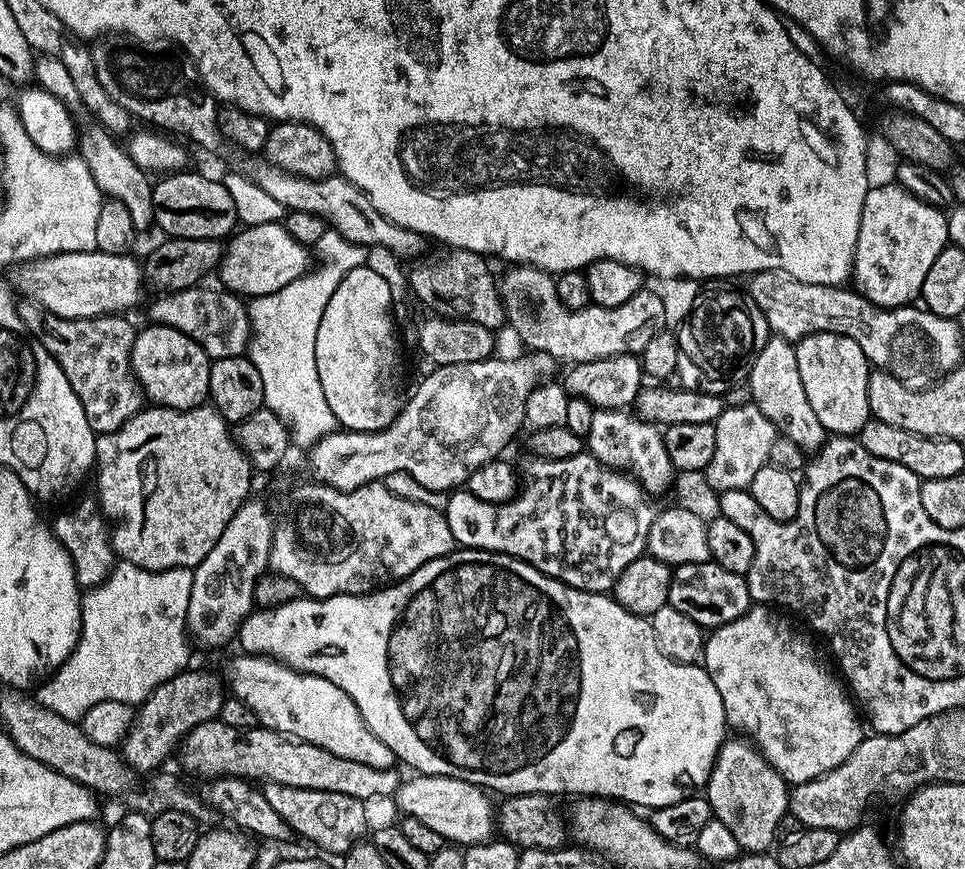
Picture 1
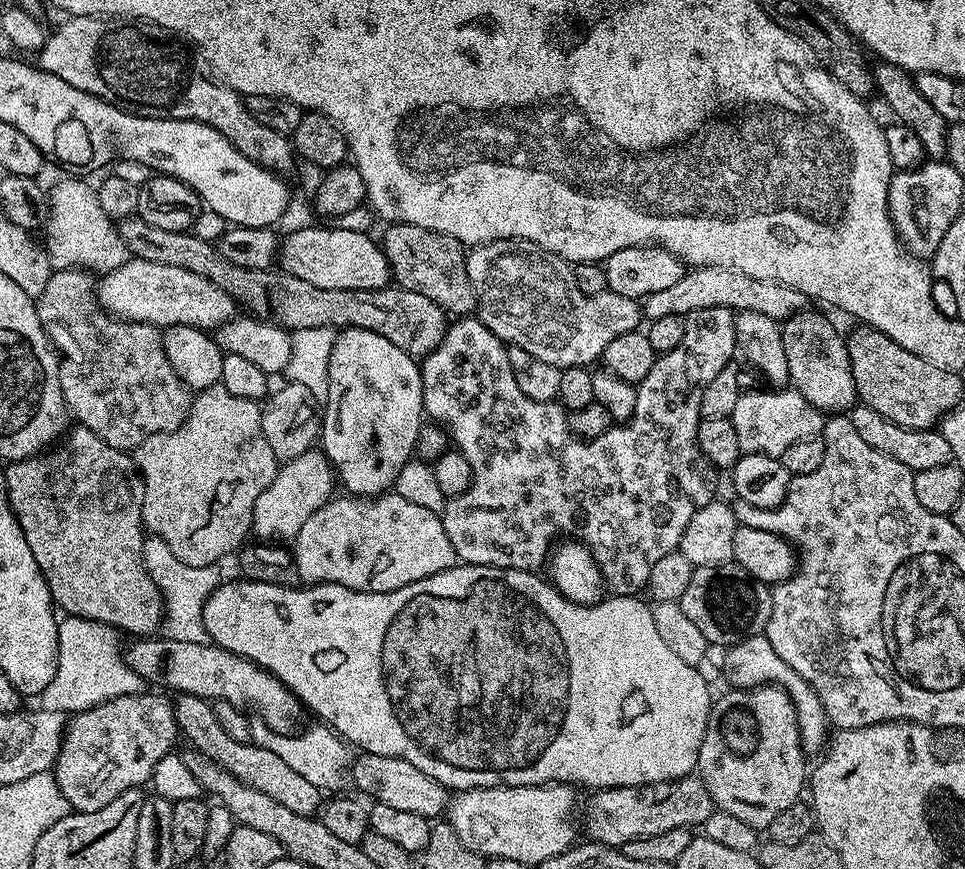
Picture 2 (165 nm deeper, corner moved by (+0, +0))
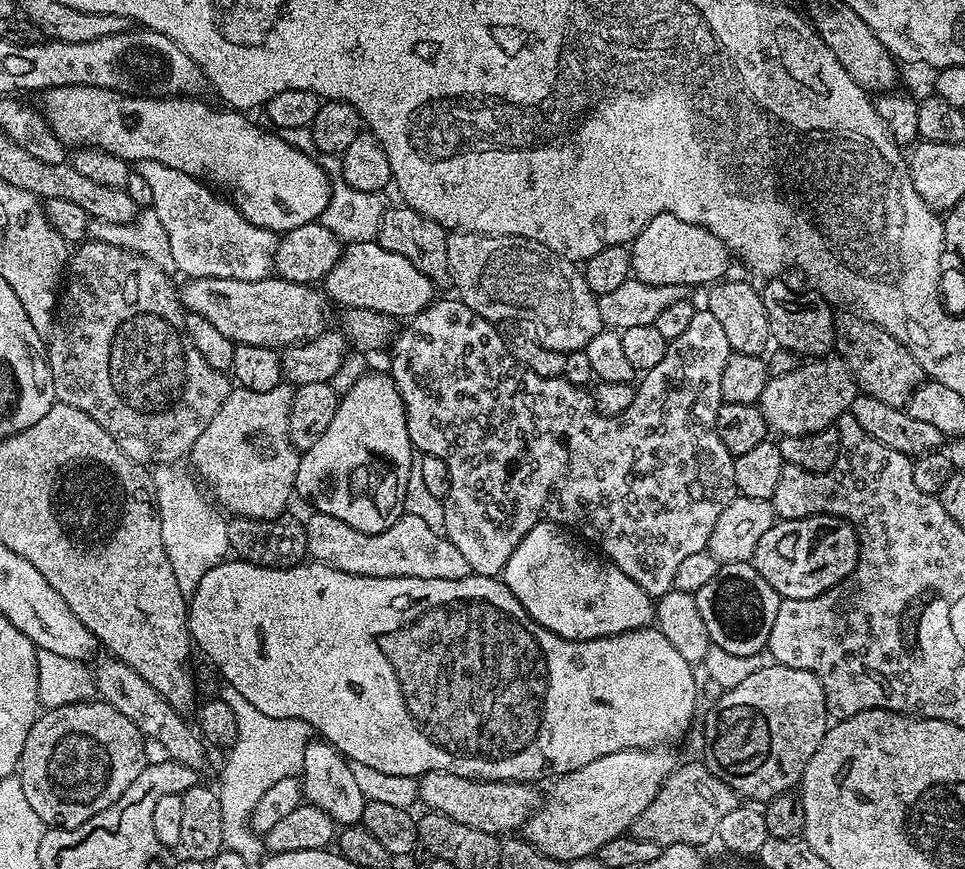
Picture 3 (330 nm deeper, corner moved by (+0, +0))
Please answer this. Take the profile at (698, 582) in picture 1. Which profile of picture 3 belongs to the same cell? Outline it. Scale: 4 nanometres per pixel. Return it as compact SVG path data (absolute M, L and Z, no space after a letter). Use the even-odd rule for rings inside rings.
M749 561L721 564L718 574L694 595L711 643L736 655L758 654L767 649L782 598Z

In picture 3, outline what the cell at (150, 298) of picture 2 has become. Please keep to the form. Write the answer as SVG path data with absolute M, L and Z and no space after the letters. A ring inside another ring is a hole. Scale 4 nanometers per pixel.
M275 274L266 280L255 280L254 282L242 282L230 278L198 278L197 280L188 278L183 283L184 288L182 284L178 292L181 305L188 312L202 314L202 318L206 318L206 322L211 322L221 334L226 334L226 338L230 338L235 345L266 346L283 350L292 344L320 336L329 327L328 308L330 309L330 301L319 287L311 284L282 280Z

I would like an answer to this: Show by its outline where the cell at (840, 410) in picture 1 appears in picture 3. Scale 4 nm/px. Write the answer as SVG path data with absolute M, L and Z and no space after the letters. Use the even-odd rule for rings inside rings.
M772 278L767 281L768 284L762 288L764 305L766 306L766 318L770 322L770 337L776 340L788 352L797 352L800 358L823 358L833 351L836 339L834 338L834 308L829 301L825 300L819 294L812 296L803 296L800 292L795 292L788 284L783 284L783 279Z

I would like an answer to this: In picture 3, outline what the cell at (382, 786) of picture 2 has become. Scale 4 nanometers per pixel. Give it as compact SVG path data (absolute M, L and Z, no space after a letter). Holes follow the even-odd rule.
M442 770L428 772L418 780L418 800L425 809L441 812L462 826L486 830L493 834L512 834L523 829L524 824L536 813L542 803L542 792L537 785L522 780L475 780L462 778Z

